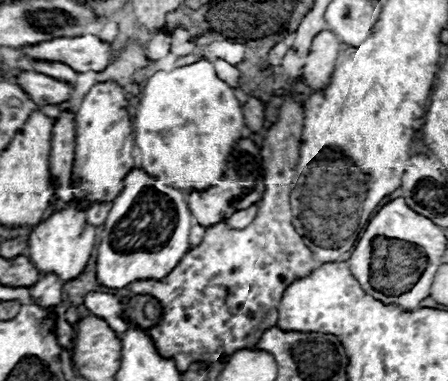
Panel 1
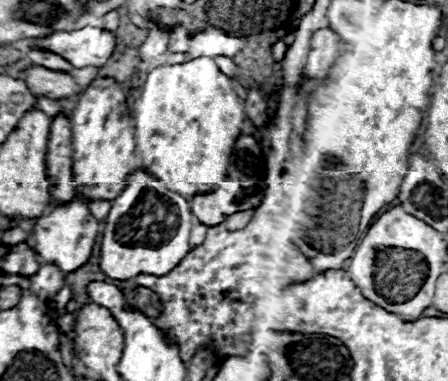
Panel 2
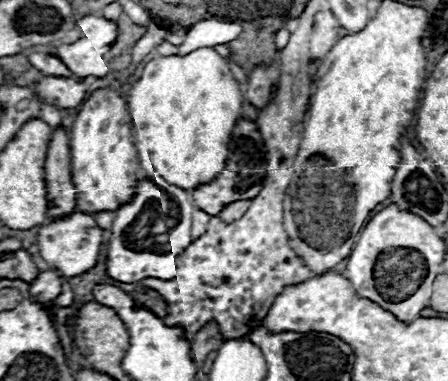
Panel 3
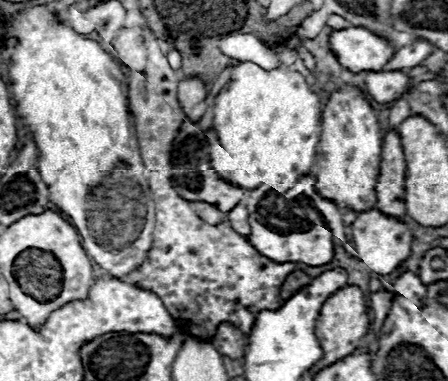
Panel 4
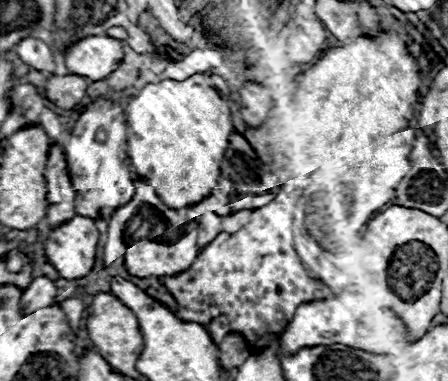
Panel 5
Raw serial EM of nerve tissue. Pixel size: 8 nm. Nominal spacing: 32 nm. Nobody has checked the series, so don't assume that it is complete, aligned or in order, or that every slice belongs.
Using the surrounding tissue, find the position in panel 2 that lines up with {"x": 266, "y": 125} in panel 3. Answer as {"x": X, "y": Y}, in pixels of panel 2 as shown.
{"x": 266, "y": 138}

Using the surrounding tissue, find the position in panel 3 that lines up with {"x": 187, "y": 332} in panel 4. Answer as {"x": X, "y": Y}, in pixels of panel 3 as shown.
{"x": 249, "y": 330}

